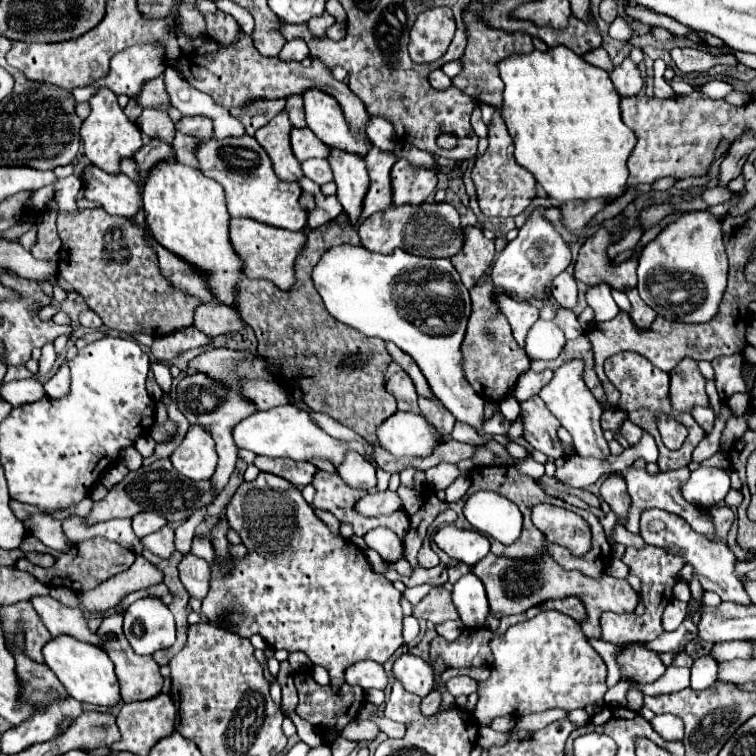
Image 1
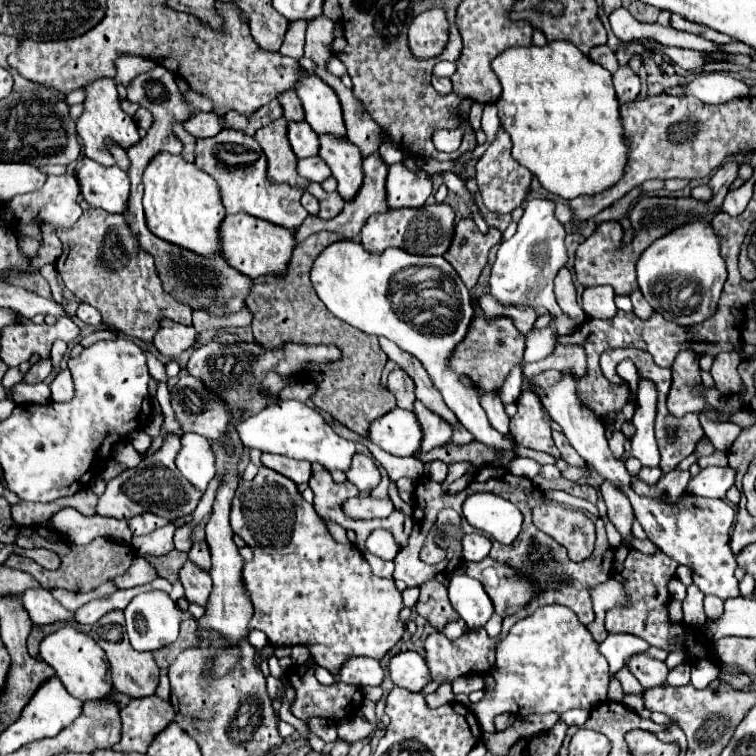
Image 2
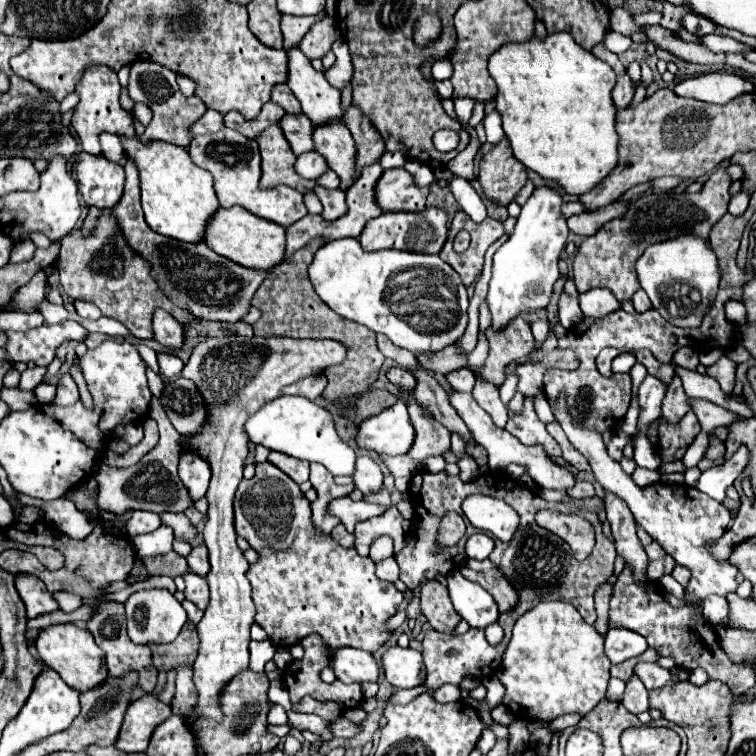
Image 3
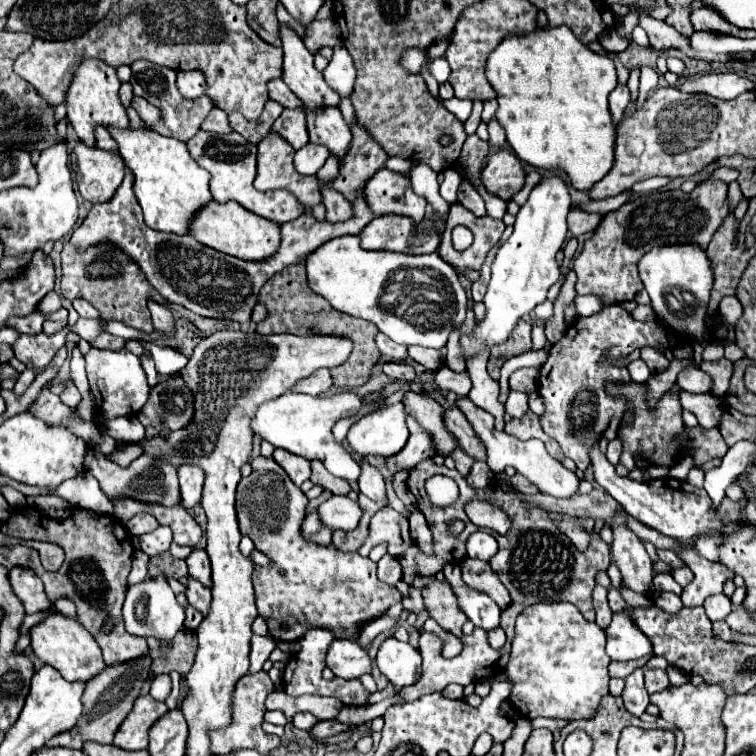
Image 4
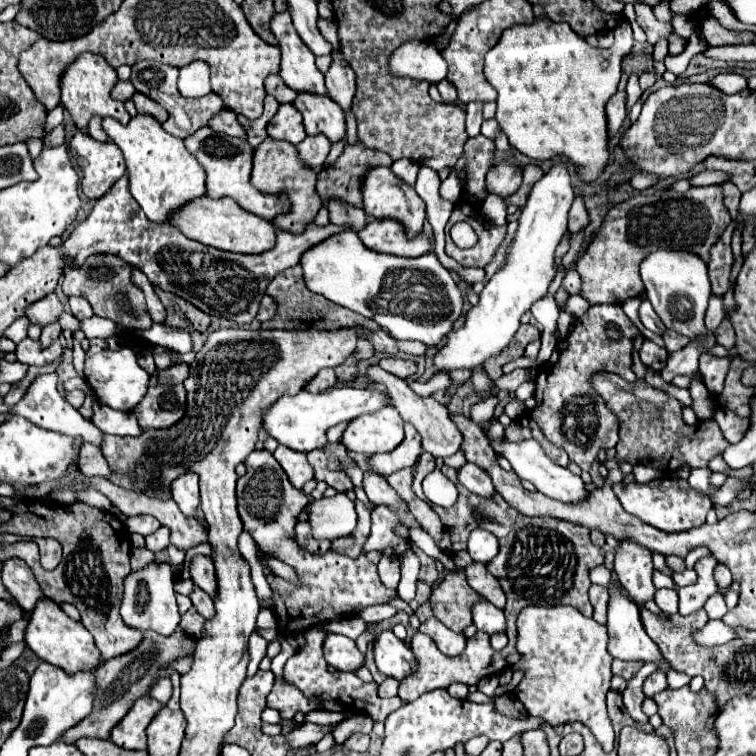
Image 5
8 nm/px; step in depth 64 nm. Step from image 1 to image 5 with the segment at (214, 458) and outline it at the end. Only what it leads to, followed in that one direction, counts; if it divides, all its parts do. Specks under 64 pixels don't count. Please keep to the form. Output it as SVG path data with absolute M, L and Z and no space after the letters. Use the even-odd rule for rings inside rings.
M194 472L182 474L172 482L172 500L178 504L184 516L196 514L200 500L198 500L198 476Z

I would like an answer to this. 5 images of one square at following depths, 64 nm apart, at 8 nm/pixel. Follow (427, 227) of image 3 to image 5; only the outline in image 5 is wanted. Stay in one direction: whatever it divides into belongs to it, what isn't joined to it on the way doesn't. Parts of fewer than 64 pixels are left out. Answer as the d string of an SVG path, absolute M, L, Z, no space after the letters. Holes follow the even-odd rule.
M372 220L362 232L358 232L358 236L366 248L392 256L416 258L430 250L430 242L424 234L416 240L408 240L402 232L402 224L394 220Z

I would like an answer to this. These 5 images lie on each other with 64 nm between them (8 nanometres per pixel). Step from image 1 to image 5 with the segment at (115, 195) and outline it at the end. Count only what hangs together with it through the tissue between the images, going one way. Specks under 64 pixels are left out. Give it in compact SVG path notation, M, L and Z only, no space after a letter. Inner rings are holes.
M76 130L70 154L82 170L82 194L100 198L126 172L120 148L114 142L98 142L88 132Z

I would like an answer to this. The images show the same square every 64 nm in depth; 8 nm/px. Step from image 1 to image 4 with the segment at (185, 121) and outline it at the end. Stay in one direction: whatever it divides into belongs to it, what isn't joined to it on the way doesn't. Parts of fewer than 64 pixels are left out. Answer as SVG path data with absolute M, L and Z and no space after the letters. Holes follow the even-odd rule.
M214 108L214 110L210 112L210 116L202 122L202 130L216 132L216 134L228 134L228 132L234 132L232 126L230 126L230 120L228 120L228 114L222 112L220 108Z

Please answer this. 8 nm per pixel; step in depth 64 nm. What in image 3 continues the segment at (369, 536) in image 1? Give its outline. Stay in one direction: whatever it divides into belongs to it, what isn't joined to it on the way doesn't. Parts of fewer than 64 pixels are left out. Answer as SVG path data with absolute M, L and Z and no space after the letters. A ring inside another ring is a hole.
M382 536L382 538L374 540L374 544L370 546L370 558L374 562L378 562L378 560L384 560L388 556L394 556L394 552L392 552L392 538Z

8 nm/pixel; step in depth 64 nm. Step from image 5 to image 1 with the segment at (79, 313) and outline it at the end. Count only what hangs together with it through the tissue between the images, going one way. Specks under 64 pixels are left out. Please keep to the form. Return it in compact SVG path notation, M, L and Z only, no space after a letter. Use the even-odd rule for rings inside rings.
M82 310L80 312L80 324L88 326L88 328L102 328L102 320L94 310Z

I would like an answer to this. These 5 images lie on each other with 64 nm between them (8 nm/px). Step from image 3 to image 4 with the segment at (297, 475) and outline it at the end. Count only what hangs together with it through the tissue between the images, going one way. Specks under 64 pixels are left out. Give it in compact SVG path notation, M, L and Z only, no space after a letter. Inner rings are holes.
M276 448L272 458L286 470L286 474L296 486L302 486L302 482L310 478L310 462L306 458L294 456L292 452L284 452L282 448Z

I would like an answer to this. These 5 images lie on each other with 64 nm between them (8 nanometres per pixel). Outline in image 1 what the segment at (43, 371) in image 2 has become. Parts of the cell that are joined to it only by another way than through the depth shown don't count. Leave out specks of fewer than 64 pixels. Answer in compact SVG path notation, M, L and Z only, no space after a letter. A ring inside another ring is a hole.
M46 344L46 348L42 348L42 356L40 356L40 362L38 362L38 372L34 374L34 380L40 380L42 376L46 376L46 374L52 370L54 360L56 360L54 346L52 346L52 344Z

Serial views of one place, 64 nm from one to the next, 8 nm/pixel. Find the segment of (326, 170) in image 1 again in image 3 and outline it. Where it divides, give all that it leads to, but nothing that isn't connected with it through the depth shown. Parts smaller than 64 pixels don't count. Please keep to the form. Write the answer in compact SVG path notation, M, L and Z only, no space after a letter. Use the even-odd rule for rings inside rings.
M312 150L312 152L300 154L300 156L296 158L294 168L296 168L296 172L298 172L302 178L316 180L316 178L328 168L328 164L326 164L326 158L324 158L320 152Z

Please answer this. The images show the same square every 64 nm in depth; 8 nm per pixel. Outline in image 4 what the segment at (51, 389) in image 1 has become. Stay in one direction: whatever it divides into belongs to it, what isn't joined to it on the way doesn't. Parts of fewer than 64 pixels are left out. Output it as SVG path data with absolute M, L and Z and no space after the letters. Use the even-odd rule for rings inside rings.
M68 386L68 388L60 394L60 400L62 400L64 404L68 404L70 408L76 408L76 406L80 404L82 396L80 396L80 392L78 392L78 388L76 388L76 386Z

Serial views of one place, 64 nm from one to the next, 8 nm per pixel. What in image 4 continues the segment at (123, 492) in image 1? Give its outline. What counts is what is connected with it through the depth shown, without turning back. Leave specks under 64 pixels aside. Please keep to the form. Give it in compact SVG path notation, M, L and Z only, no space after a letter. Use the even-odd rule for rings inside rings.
M88 450L84 456L84 466L100 482L100 488L106 492L108 498L114 498L118 496L118 492L122 492L122 496L128 494L142 502L156 502L156 504L166 504L166 506L178 504L178 476L176 476L176 470L166 462L154 462L154 458L142 454L130 466L122 468L114 464L112 460L108 460L104 454L96 450Z

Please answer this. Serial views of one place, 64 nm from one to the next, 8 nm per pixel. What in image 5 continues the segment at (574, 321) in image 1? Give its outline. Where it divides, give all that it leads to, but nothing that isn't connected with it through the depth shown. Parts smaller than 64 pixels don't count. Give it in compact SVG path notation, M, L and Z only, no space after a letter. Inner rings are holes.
M564 156L554 158L552 168L534 184L526 206L522 208L518 234L514 244L508 252L508 262L502 270L498 270L492 280L484 286L480 300L476 306L470 306L466 312L466 320L462 328L452 330L446 336L446 344L438 350L432 364L436 366L436 374L466 368L474 370L482 366L488 358L502 354L502 350L512 342L518 326L520 316L530 310L532 302L542 298L556 276L554 270L554 250L566 232L568 224L568 210L574 200L574 190L570 184L570 162Z

